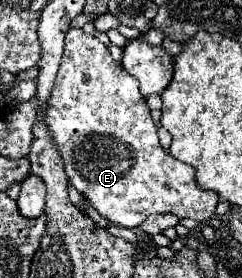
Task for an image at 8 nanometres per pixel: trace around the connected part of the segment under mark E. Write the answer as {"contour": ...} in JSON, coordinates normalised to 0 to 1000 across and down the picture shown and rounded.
{"contour":[[[289,104],[273,119],[264,198],[215,335],[198,385],[182,392],[182,442],[264,579],[289,665],[314,673],[421,781],[529,824],[570,817],[628,766],[711,766],[736,788],[785,781],[826,802],[884,781],[884,752],[909,716],[893,694],[843,687],[810,665],[810,615],[785,594],[719,572],[702,550],[678,550],[645,450],[620,421],[620,385],[570,320],[570,284],[521,263],[521,248],[463,212],[430,155],[355,126],[339,104]]]}

